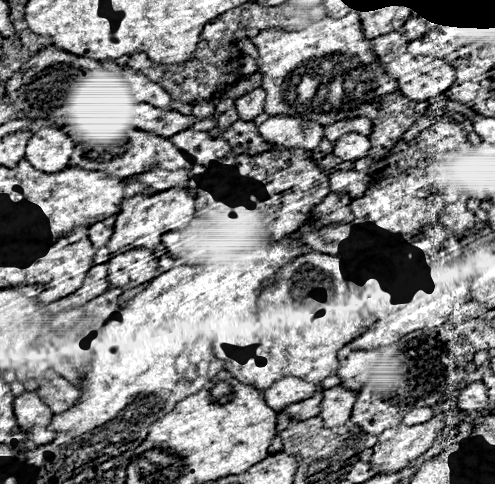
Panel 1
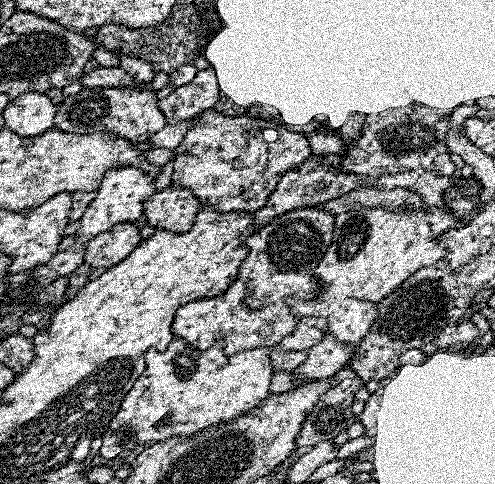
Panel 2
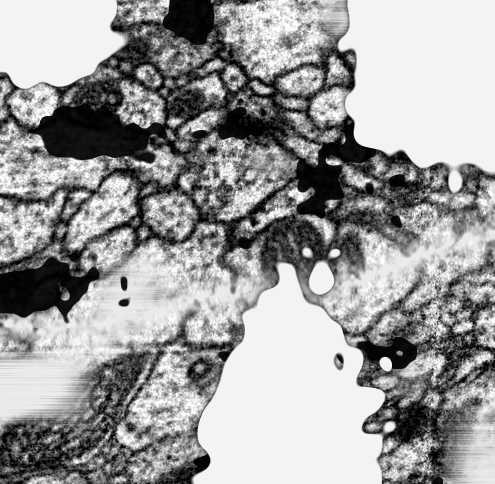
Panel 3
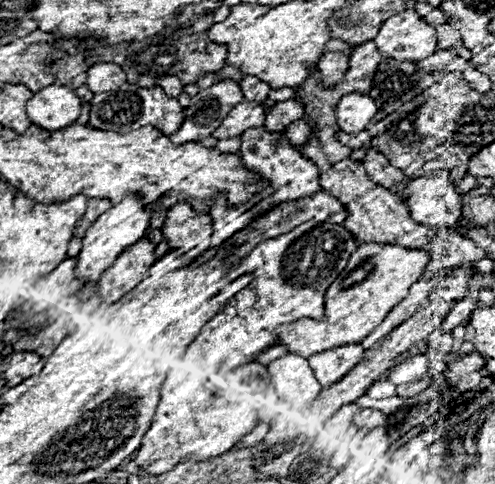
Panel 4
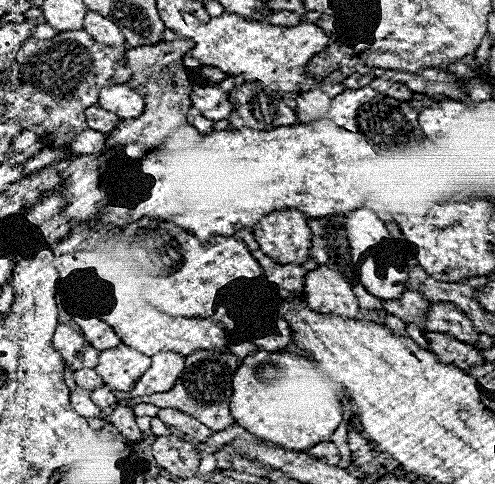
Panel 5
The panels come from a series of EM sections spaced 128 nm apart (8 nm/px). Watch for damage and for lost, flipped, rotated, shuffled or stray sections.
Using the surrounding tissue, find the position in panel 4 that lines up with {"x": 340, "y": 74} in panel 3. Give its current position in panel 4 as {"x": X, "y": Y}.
{"x": 362, "y": 77}

